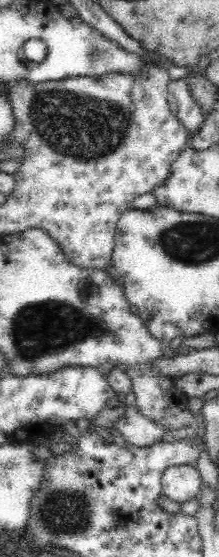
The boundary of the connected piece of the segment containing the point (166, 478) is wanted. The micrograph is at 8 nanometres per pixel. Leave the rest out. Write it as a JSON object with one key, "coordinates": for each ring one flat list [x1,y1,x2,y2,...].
{"coordinates":[[193,465,171,466,162,473,162,493,180,504,196,498,201,491,200,471]]}

